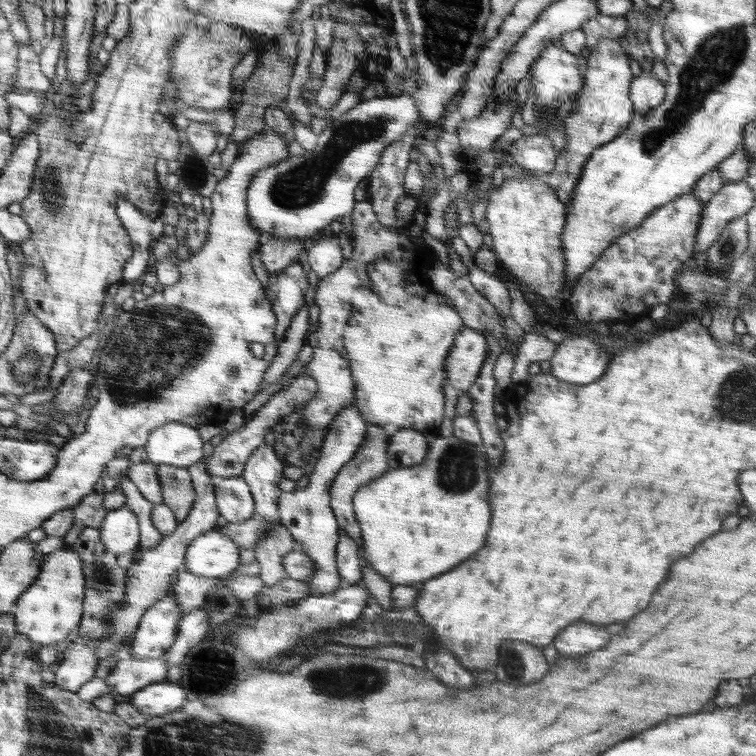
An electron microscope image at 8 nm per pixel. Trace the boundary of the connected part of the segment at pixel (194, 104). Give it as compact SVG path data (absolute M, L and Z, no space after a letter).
M216 21L207 29L190 26L170 50L170 84L173 84L170 90L171 98L180 98L189 108L197 110L210 111L232 107L237 96L231 88L232 70L247 52L254 50L256 48L250 33L240 25Z

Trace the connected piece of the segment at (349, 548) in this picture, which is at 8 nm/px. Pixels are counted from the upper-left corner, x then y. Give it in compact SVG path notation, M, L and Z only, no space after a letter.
M339 530L339 540L336 549L336 566L342 585L354 585L362 578L360 568L360 547L356 542Z

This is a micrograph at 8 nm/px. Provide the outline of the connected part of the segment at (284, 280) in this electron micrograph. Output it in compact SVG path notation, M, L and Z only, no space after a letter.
M301 263L287 266L279 273L269 273L269 282L264 286L264 292L277 318L275 340L278 345L284 340L285 332L298 309L305 305L308 287L308 277Z

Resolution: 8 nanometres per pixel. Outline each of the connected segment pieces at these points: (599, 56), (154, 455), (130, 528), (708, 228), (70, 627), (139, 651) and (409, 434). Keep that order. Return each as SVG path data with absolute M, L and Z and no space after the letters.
M600 38L589 47L592 53L588 56L588 69L583 75L582 90L576 94L578 101L574 102L573 110L563 120L567 148L558 153L555 168L543 177L545 184L565 207L572 202L584 164L600 146L624 133L636 114L634 103L630 100L630 84L634 74L630 69L630 57L624 47L611 38Z
M181 422L154 427L144 445L148 460L156 464L189 467L204 457L203 442L197 428Z
M128 505L108 511L99 531L105 550L116 553L116 556L139 547L138 519Z
M745 179L726 183L721 190L718 190L700 214L702 218L696 232L692 259L707 251L713 242L717 241L728 222L745 215L754 203L754 191L747 186Z
M64 546L45 557L38 578L12 607L16 634L37 647L56 645L72 637L81 622L84 598L84 572L80 558L73 548Z
M172 592L160 598L146 610L138 629L134 632L134 642L130 645L131 657L162 657L176 640L183 616L183 610Z
M404 427L392 430L386 448L388 468L394 470L420 464L428 447L424 432Z

